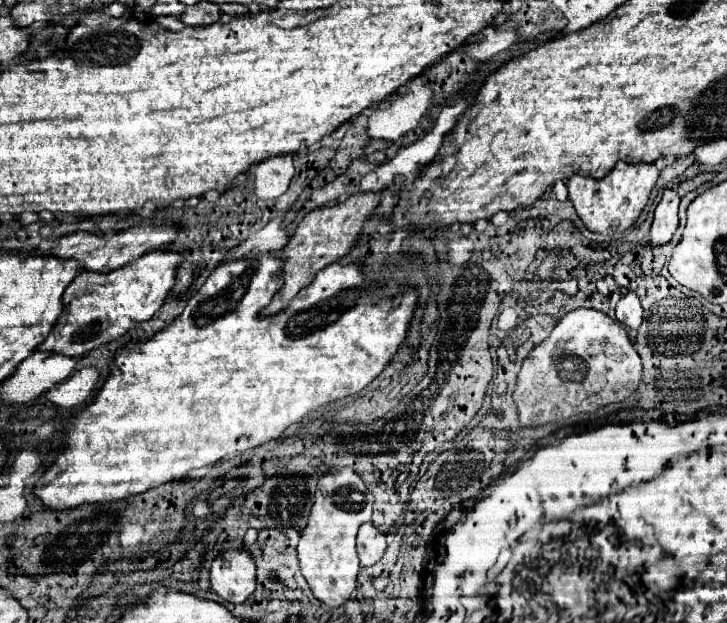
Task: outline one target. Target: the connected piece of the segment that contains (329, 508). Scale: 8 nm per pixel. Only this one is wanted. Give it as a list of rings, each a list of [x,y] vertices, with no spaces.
[[[333,467],[317,483],[315,503],[309,513],[307,527],[301,533],[297,555],[305,581],[309,583],[313,595],[323,601],[327,607],[341,607],[351,593],[355,591],[359,557],[355,549],[357,529],[363,521],[371,521],[373,495],[367,489],[365,481],[345,467]]]

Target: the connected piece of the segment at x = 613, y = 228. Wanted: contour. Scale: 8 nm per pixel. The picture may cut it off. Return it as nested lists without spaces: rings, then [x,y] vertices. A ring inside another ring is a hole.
[[[619,161],[613,171],[597,181],[593,177],[579,177],[573,175],[567,181],[569,187],[569,199],[579,215],[579,219],[585,223],[585,227],[593,233],[603,233],[603,235],[613,235],[613,233],[623,233],[629,229],[645,209],[649,195],[655,187],[655,181],[659,177],[659,171],[653,163],[637,163],[629,165]]]

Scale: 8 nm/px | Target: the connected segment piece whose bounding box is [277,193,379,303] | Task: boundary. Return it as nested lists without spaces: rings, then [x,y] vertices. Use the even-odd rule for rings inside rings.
[[[357,193],[343,203],[323,205],[307,213],[305,219],[299,223],[299,227],[295,229],[295,233],[291,235],[289,243],[279,251],[279,257],[283,257],[283,287],[279,289],[277,297],[289,303],[303,287],[311,285],[317,271],[345,257],[355,245],[363,223],[371,217],[377,205],[379,205],[379,193]]]

